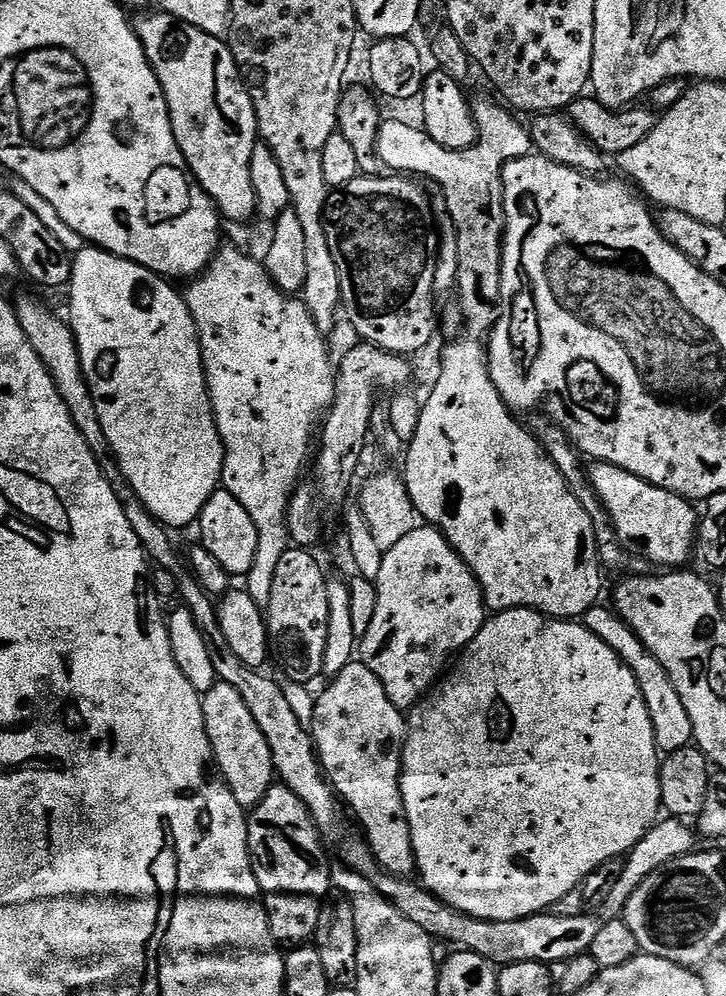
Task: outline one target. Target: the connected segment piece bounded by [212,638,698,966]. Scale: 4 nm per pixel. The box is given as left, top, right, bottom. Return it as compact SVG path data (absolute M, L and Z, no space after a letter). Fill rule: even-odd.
M223 638L217 639L212 644L212 657L214 658L214 670L218 673L223 683L234 686L238 694L242 694L242 702L254 714L254 722L258 722L258 730L262 730L262 738L270 746L272 755L272 771L278 777L279 783L284 784L306 806L310 812L310 818L315 822L316 828L325 845L336 847L336 852L341 856L343 863L352 871L362 874L394 906L409 922L415 922L426 930L433 941L445 940L456 950L473 952L482 958L486 958L493 966L503 966L514 962L538 962L539 964L550 964L559 960L573 960L576 956L583 956L591 949L598 930L606 926L606 922L614 922L624 915L626 902L630 900L630 894L638 890L638 886L654 870L666 866L679 856L687 856L689 852L697 847L698 836L695 831L683 819L664 818L652 825L652 829L628 851L623 857L620 865L620 873L606 898L599 906L588 912L585 916L552 916L553 914L541 914L538 916L527 916L510 922L490 922L462 914L458 910L450 908L429 892L423 884L412 878L401 878L392 876L380 867L376 856L370 850L368 841L363 835L348 832L348 824L344 821L342 801L332 790L328 783L324 769L320 767L320 757L316 755L316 745L312 742L311 731L294 714L294 710L286 703L286 694L283 687L275 684L268 676L260 676L257 669L247 668L240 659L230 650L230 646Z

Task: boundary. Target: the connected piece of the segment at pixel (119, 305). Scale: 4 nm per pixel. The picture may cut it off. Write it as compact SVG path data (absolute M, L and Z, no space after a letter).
M84 246L80 253L73 255L72 278L68 296L68 316L72 336L76 340L76 349L80 355L80 365L92 392L94 406L98 410L98 422L102 422L102 434L106 434L106 442L112 447L112 453L121 468L125 482L133 488L134 494L141 500L145 510L158 520L164 528L184 528L187 524L195 525L200 519L200 511L206 502L221 487L224 474L224 443L216 425L216 416L212 413L212 399L208 397L208 383L204 377L204 359L200 349L200 339L194 318L190 314L183 295L175 292L173 285L165 277L151 272L146 266L138 266L121 256L115 256L95 246Z

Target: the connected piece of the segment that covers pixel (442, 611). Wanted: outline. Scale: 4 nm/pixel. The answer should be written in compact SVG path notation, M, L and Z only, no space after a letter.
M417 526L410 534L406 534L406 538L402 538L402 542L398 542L398 546L387 549L374 583L377 590L377 606L374 608L369 629L359 641L358 656L375 674L378 682L382 682L386 698L390 698L396 708L411 710L437 683L438 677L445 671L444 663L463 652L464 647L484 625L484 595L479 582L476 581L476 575L453 550L444 533L431 526Z

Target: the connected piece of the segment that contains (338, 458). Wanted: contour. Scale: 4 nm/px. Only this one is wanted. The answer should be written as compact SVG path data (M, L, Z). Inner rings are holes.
M361 342L343 358L336 372L336 398L323 421L324 433L320 436L320 457L316 460L316 480L328 496L340 500L362 456L364 440L368 436L368 424L372 411L378 405L376 387L395 393L412 376L412 368L405 357L394 352L384 352L373 344Z

